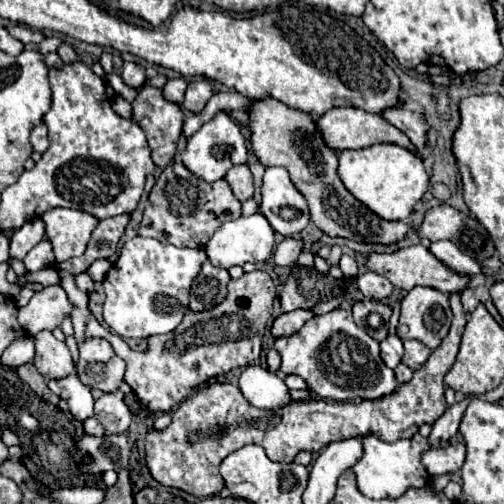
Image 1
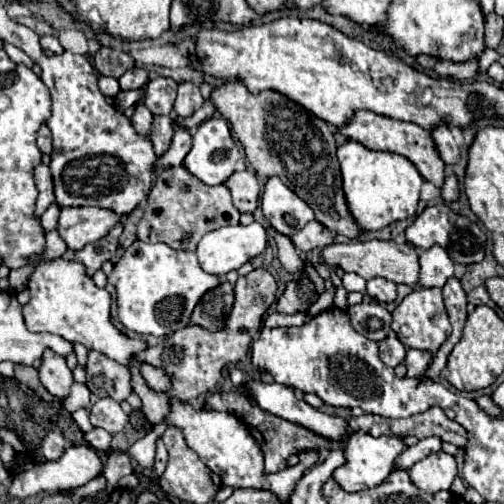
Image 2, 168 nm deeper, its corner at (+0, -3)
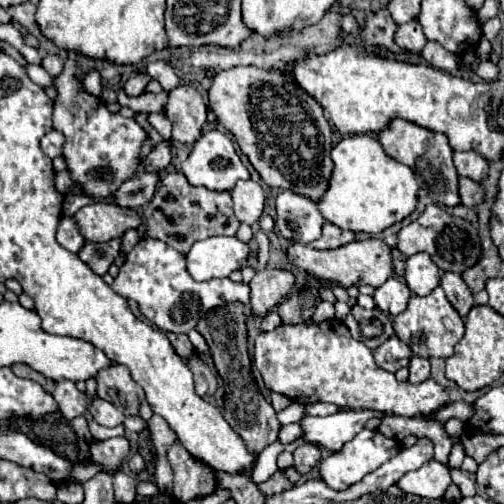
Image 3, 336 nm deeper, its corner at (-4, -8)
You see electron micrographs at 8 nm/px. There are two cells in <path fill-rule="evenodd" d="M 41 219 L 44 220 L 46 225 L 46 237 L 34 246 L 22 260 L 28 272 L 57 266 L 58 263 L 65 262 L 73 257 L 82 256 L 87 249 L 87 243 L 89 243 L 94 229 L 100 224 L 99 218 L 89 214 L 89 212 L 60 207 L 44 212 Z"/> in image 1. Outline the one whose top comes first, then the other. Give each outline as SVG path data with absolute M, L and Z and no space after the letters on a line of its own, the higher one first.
M53 208L41 215L46 225L46 240L53 245L56 263L82 256L87 249L94 229L100 224L99 218L70 208Z
M41 240L39 244L34 246L28 254L25 255L23 265L28 272L35 272L42 268L57 266L53 252L53 245L49 240Z

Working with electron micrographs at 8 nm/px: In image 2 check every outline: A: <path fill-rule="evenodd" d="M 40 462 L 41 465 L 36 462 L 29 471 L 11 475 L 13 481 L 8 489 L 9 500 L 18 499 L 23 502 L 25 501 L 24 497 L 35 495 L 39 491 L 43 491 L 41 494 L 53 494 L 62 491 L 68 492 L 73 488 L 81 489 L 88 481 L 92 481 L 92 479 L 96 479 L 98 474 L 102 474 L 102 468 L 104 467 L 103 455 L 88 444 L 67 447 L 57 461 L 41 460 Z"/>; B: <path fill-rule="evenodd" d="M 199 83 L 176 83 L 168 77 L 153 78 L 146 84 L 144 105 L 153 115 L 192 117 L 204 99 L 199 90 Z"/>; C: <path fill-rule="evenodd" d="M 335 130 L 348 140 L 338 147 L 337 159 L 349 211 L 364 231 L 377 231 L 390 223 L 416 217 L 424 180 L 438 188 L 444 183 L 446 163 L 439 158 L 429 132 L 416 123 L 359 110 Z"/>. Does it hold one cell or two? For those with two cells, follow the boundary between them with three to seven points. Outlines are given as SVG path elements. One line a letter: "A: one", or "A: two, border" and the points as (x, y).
A: one
B: two, border (178, 84), (172, 107), (174, 114)
C: two, border (348, 141), (355, 140), (373, 150), (391, 150), (402, 154), (424, 179)

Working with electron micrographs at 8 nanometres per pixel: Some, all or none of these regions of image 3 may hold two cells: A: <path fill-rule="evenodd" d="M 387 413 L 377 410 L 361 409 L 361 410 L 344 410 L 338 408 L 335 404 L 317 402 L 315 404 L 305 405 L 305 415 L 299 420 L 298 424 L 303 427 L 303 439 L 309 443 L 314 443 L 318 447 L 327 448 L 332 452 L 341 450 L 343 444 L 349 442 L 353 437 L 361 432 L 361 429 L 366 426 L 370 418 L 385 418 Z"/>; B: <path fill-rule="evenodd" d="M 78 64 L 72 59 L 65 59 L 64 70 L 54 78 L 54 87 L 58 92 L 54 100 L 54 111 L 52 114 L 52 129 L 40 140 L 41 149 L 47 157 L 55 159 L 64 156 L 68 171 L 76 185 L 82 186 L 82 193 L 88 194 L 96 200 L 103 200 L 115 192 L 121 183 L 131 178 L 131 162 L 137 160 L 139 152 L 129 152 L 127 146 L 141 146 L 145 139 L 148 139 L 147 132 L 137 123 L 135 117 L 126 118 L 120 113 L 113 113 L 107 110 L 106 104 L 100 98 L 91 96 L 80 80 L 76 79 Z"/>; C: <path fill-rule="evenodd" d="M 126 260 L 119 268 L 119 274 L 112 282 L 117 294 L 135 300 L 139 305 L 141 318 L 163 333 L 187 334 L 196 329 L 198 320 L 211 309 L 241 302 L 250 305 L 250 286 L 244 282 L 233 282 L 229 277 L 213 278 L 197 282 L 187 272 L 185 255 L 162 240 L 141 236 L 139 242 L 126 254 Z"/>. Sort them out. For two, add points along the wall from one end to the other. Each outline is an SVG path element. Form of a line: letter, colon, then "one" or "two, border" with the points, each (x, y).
A: two, border (340, 410), (323, 416), (305, 415)
B: two, border (52, 129), (57, 129), (64, 136), (62, 154)
C: one

